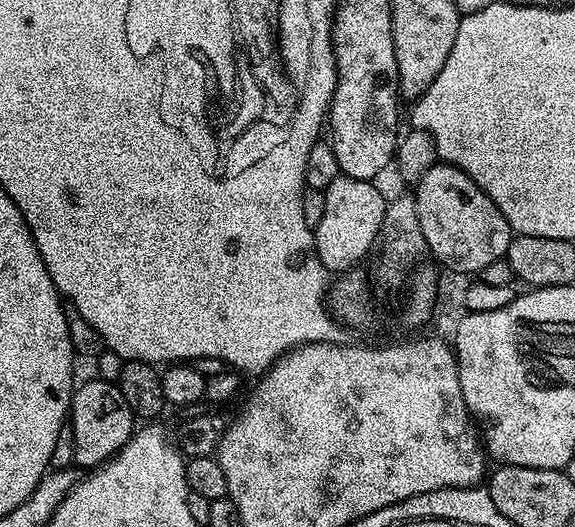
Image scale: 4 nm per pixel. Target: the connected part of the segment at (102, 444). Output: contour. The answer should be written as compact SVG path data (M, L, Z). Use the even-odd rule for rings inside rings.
M98 379L74 389L71 424L75 435L75 462L78 466L100 467L116 455L135 432L135 414L123 399L123 391L112 380Z

